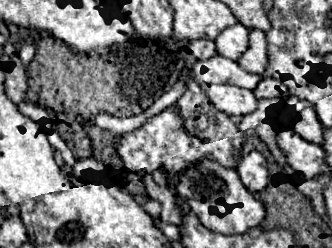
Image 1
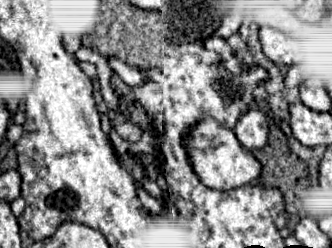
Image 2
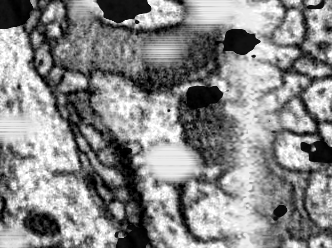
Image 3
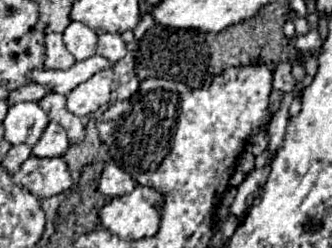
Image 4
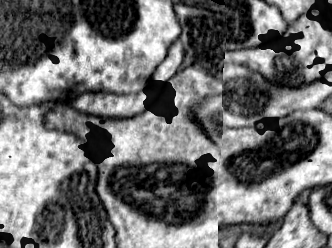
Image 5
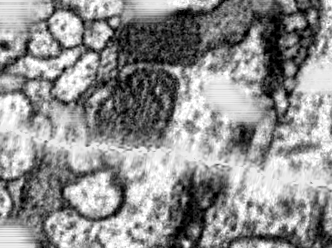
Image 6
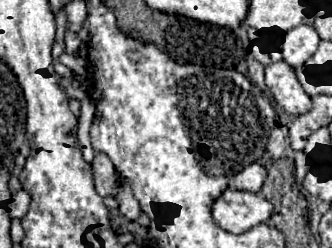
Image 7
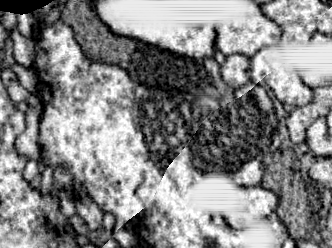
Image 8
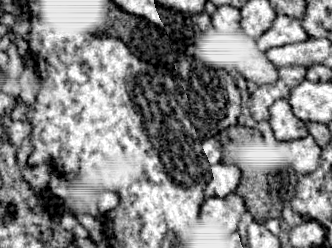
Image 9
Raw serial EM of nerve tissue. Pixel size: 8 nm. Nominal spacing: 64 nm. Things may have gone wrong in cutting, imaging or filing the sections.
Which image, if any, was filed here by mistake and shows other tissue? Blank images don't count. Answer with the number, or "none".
5

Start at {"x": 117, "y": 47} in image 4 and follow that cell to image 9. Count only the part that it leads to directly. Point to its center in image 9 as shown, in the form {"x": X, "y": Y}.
{"x": 226, "y": 20}

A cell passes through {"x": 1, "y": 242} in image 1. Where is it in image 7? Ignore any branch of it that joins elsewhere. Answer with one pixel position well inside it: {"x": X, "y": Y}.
{"x": 20, "y": 204}

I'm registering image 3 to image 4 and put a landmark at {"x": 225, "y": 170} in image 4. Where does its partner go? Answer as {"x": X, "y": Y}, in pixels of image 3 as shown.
{"x": 127, "y": 168}

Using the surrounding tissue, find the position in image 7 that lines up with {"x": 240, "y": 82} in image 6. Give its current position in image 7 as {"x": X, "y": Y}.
{"x": 120, "y": 84}

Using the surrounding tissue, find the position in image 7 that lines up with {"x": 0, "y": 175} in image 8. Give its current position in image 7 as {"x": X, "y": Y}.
{"x": 38, "y": 165}

